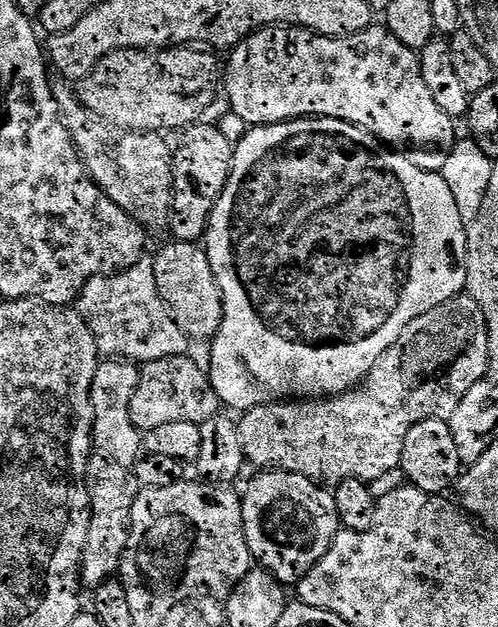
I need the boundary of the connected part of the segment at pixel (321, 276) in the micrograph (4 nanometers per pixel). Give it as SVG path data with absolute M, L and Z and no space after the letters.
M300 117L297 121L283 121L277 125L258 125L247 132L241 141L235 142L232 170L214 207L206 234L210 265L224 300L222 325L210 341L210 376L221 406L228 408L229 405L239 411L282 400L323 399L345 393L364 380L386 347L406 331L411 321L438 307L438 303L446 303L446 299L463 294L468 284L468 230L458 213L453 192L440 173L414 167L410 159L388 148L359 125L329 117Z

